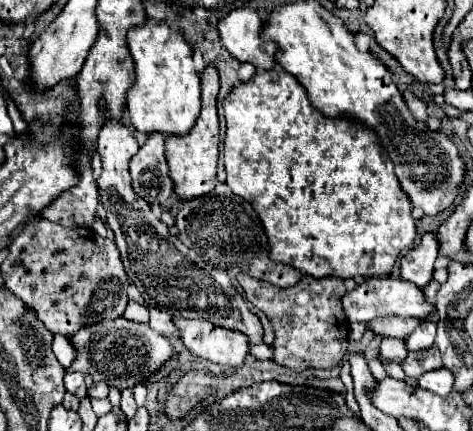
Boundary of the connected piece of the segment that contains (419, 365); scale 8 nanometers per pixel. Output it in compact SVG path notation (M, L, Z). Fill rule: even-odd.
M431 346L427 350L409 352L401 368L405 370L409 380L417 380L421 374L425 374L429 370L437 370L439 366L443 366L441 358L439 358L439 350L435 350L435 346Z

